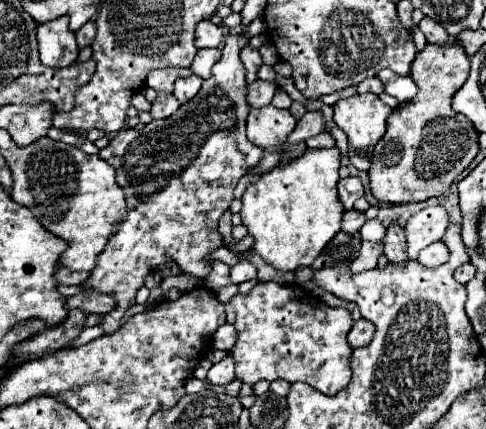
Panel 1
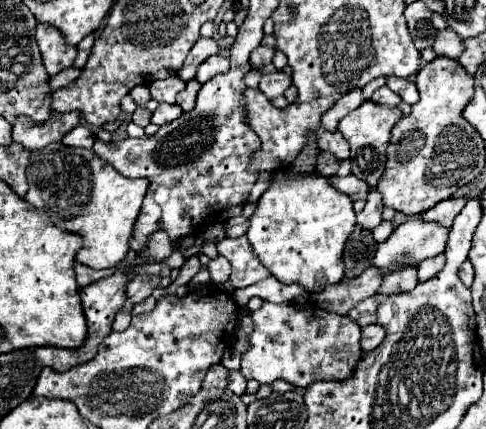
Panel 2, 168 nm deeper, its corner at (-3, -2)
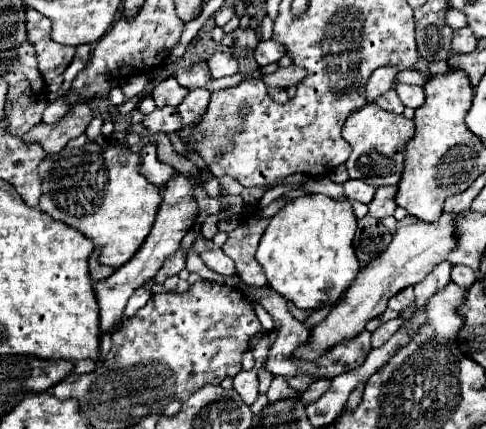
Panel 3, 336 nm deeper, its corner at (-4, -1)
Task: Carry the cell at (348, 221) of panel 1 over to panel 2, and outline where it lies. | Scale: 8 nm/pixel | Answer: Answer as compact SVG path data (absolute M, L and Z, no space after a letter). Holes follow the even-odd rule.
M374 190L368 194L366 198L366 206L362 212L356 214L356 222L358 226L366 228L366 230L374 230L374 226L378 226L382 222L382 210L384 210L384 204L382 204L382 196Z

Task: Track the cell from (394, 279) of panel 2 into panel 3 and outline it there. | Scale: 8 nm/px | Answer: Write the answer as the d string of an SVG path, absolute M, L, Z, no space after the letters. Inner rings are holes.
M407 287L407 289L403 289L399 295L395 295L395 297L389 299L389 309L395 309L397 313L403 313L405 309L409 309L409 305L411 305L413 301L415 301L413 289Z

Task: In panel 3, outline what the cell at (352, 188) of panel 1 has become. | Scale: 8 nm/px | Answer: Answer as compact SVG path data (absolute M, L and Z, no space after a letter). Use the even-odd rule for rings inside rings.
M351 179L347 183L343 183L343 189L345 189L345 195L347 199L355 199L355 201L361 201L361 203L371 203L373 195L375 195L375 187L359 181L359 179Z

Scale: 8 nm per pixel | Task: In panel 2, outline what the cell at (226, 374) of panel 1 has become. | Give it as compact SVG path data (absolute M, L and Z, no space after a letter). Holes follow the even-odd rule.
M230 370L228 372L228 390L232 390L238 396L244 394L244 390L246 390L246 378L238 370Z

